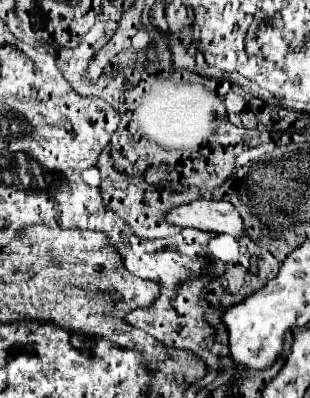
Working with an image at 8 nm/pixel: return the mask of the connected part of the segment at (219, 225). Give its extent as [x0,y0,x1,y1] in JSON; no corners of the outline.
[167,199,243,237]

